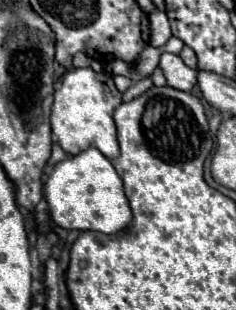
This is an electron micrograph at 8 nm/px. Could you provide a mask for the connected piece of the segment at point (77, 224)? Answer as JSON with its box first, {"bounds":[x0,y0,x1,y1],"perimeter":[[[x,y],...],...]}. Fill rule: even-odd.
{"bounds":[46,147,132,233],"perimeter":[[[94,147],[54,165],[54,171],[46,183],[46,201],[52,221],[62,229],[118,233],[132,221],[122,179],[118,177],[112,163]]]}

